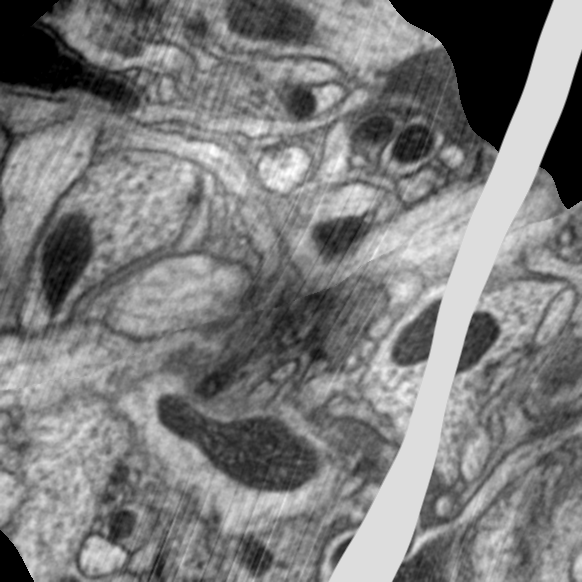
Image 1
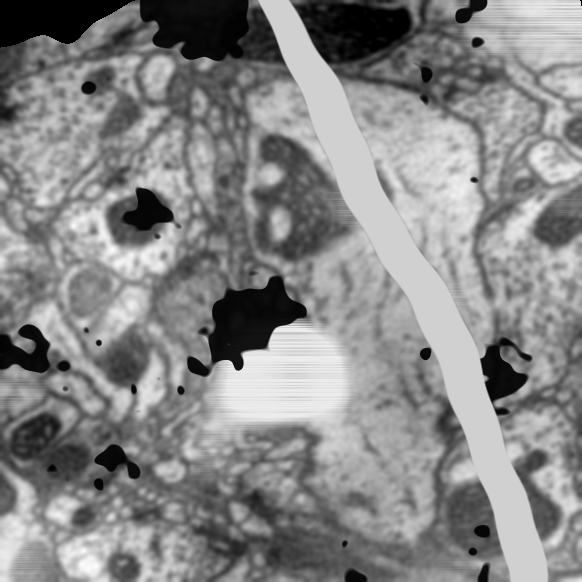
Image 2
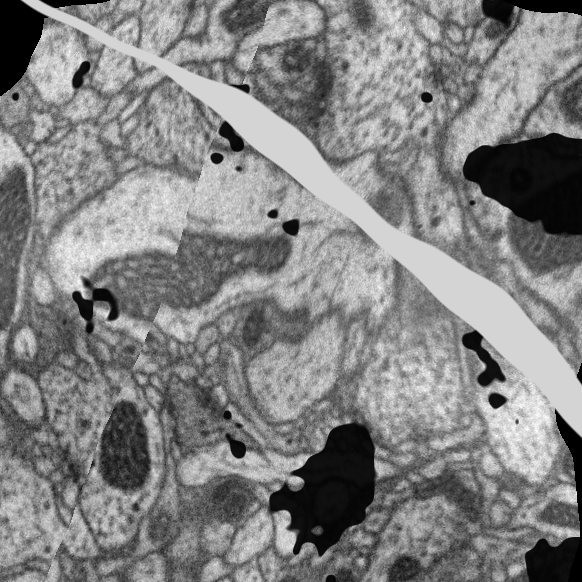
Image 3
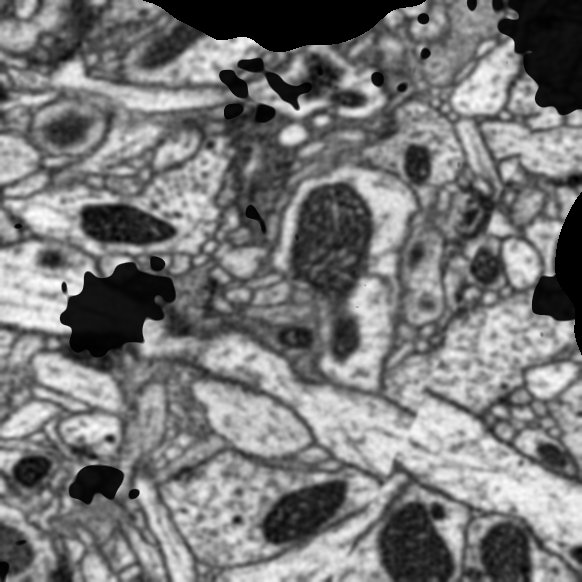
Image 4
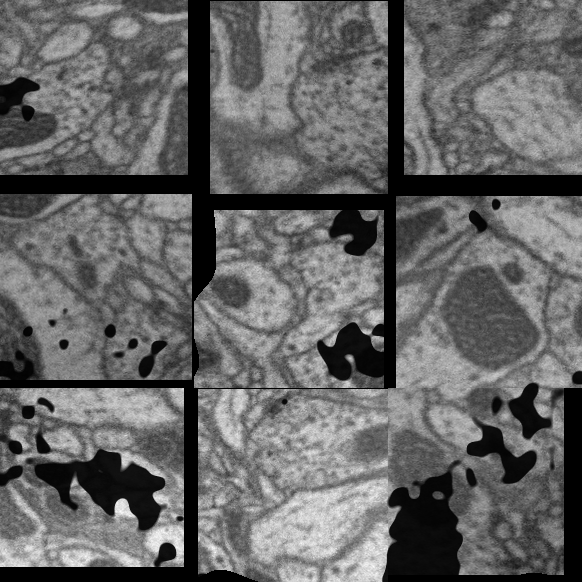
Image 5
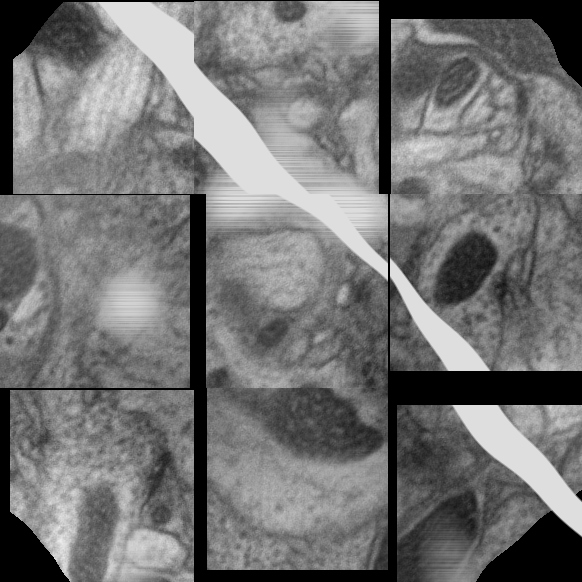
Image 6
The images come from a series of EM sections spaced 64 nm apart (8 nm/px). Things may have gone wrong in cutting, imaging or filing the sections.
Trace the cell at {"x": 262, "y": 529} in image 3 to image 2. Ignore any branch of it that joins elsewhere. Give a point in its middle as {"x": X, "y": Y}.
{"x": 73, "y": 387}

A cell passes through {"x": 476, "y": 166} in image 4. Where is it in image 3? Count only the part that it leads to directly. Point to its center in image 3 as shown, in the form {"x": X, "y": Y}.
{"x": 83, "y": 105}

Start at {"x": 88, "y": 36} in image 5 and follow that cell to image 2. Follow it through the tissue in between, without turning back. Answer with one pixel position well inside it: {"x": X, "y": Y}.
{"x": 156, "y": 76}

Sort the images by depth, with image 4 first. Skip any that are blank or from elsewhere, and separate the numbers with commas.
4, 1, 5, 3, 6, 2

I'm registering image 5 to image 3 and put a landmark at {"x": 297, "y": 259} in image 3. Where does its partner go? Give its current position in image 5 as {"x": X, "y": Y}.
{"x": 237, "y": 97}

